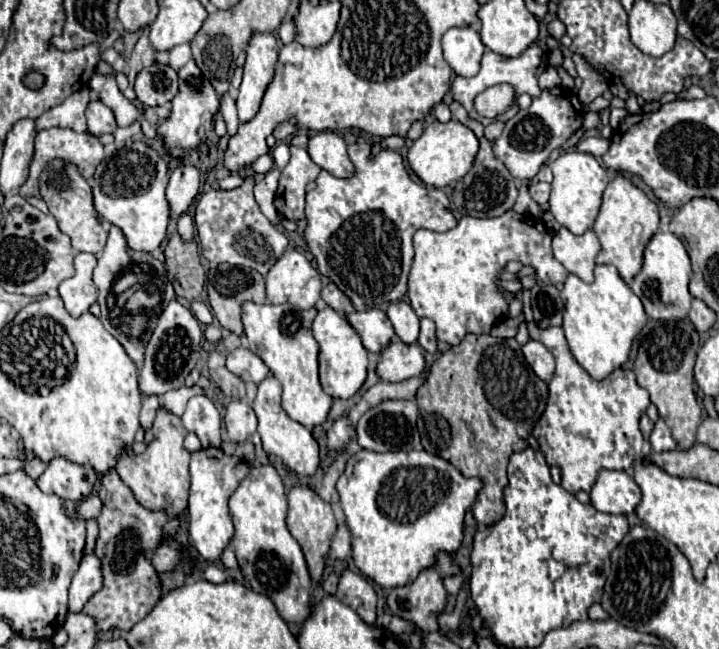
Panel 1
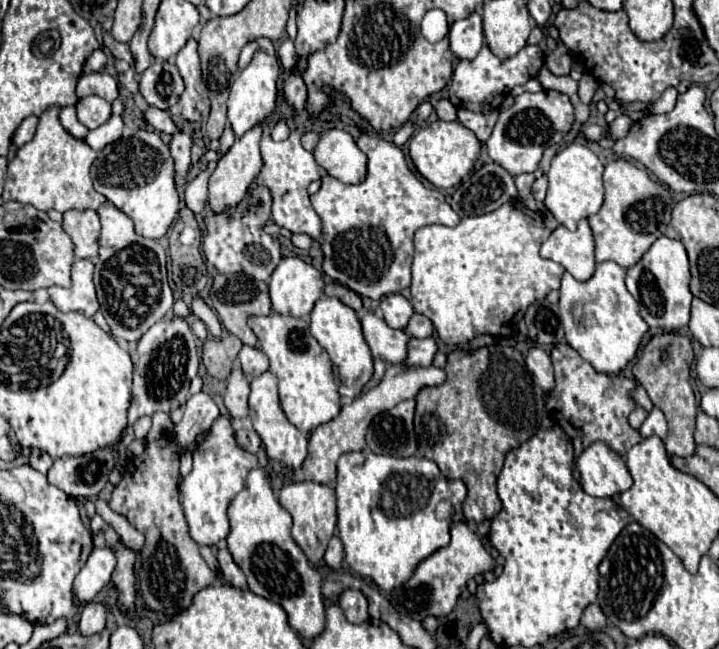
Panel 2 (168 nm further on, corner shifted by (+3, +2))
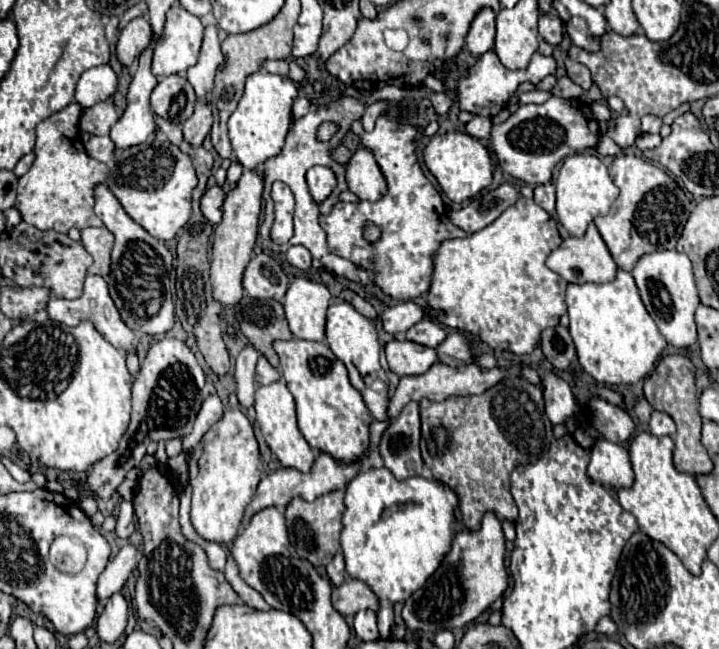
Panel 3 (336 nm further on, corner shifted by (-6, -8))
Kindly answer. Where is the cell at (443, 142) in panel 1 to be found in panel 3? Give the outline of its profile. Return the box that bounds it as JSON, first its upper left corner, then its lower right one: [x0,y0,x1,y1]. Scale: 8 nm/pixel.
[424,132,492,202]

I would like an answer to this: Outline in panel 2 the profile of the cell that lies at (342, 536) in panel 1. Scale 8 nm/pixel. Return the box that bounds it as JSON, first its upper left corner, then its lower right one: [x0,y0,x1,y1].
[323,534,345,570]

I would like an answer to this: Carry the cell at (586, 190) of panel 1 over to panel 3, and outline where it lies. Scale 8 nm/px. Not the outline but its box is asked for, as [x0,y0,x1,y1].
[556,152,618,236]

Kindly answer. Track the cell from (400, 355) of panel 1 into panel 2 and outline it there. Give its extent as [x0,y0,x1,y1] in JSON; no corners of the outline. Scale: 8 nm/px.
[403,336,437,368]

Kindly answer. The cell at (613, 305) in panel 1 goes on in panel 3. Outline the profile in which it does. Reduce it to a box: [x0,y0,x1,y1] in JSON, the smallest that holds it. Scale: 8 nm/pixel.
[566,270,666,384]

